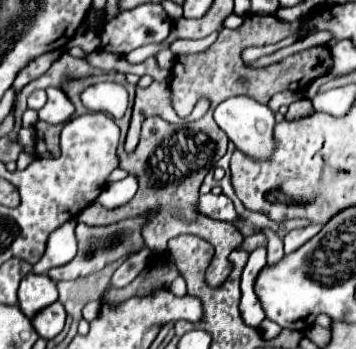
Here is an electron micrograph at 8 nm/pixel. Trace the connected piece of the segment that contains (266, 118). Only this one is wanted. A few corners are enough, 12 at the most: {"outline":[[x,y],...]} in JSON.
{"outline":[[230,97],[214,119],[236,149],[268,161],[276,113],[252,97]]}

